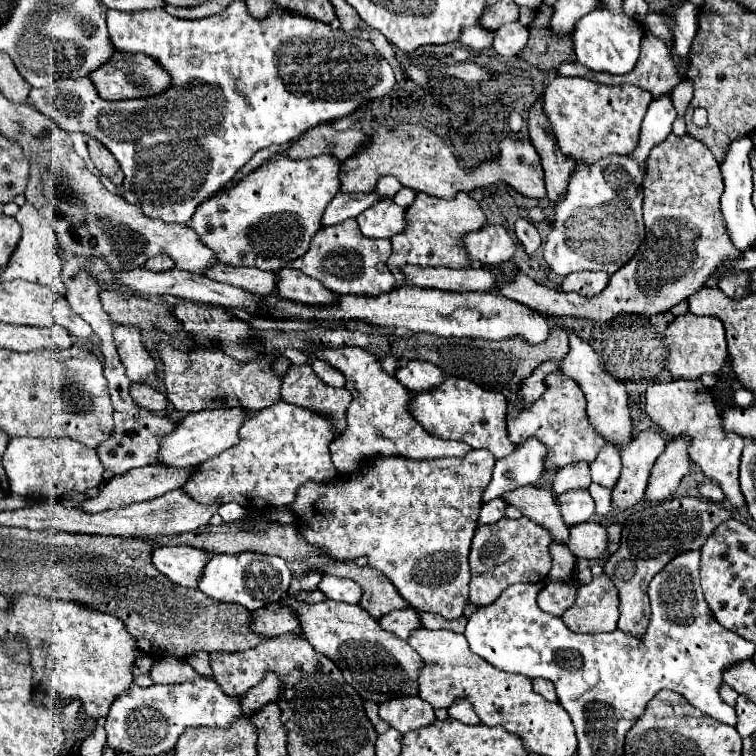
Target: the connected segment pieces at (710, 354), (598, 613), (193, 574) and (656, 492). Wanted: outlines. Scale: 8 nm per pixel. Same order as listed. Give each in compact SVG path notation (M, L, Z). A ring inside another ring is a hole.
M675 317L663 335L669 345L669 371L675 379L699 379L701 375L717 373L729 355L725 329L717 317Z
M607 575L595 577L577 589L577 601L563 613L563 623L573 633L603 633L617 629L617 589Z
M157 547L151 553L151 563L173 583L197 587L199 573L207 565L211 553L193 547Z
M673 439L653 465L645 489L647 503L657 505L669 499L679 487L679 481L689 473L689 463L691 459L687 455L687 439Z

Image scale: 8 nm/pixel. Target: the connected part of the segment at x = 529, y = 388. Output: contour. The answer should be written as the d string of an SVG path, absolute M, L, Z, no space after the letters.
M547 361L547 363L543 363L543 365L539 365L539 369L533 371L533 375L529 375L529 377L523 381L523 385L521 385L521 389L519 389L517 395L523 395L523 397L525 397L525 403L535 401L537 395L539 395L539 393L543 395L543 391L545 391L545 377L547 377L551 371L555 371L555 369L559 369L559 363L555 363L555 361Z

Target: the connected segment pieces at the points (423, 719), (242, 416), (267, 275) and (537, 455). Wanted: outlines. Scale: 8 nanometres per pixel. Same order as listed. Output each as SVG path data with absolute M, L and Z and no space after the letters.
M417 695L379 703L379 717L399 733L417 731L435 721L433 707Z
M225 407L225 409L203 409L197 413L189 413L175 425L175 431L171 435L163 437L159 463L171 465L171 467L195 467L195 465L201 465L203 461L213 459L221 451L235 447L239 443L239 429L249 415L245 411L247 409L243 407L241 409Z
M225 263L207 271L207 277L221 283L231 283L235 287L243 287L247 291L257 291L261 295L273 295L279 281L275 271L263 271L257 267L231 267Z
M529 439L529 443L517 445L515 455L507 459L499 459L493 469L493 479L483 491L483 503L499 497L503 491L533 485L543 475L543 455L547 449L537 439Z

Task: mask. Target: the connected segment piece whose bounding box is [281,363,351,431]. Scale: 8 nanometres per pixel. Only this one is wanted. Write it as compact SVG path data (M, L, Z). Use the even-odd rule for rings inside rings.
M291 365L283 375L281 397L287 403L307 407L323 413L333 421L333 425L343 431L345 429L345 413L351 403L351 393L347 389L327 387L311 369L305 365Z

